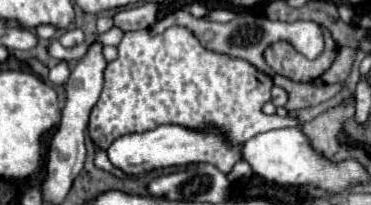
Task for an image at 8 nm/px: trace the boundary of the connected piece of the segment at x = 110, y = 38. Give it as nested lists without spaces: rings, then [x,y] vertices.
[[[113,27],[109,29],[107,33],[101,33],[101,35],[95,35],[97,39],[101,39],[103,45],[119,45],[121,43],[121,37],[123,37],[123,31],[119,27]]]

